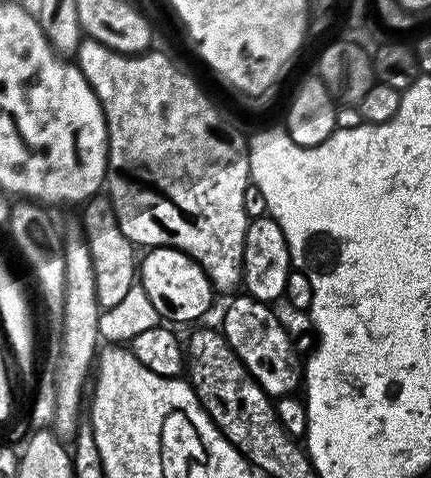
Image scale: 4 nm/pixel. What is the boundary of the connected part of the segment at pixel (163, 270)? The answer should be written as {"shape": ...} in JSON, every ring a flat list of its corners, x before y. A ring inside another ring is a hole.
{"shape":[[152,246,137,266,137,282,153,304,160,319,171,322,195,322,211,306,213,287,207,275,187,254,174,246]]}

